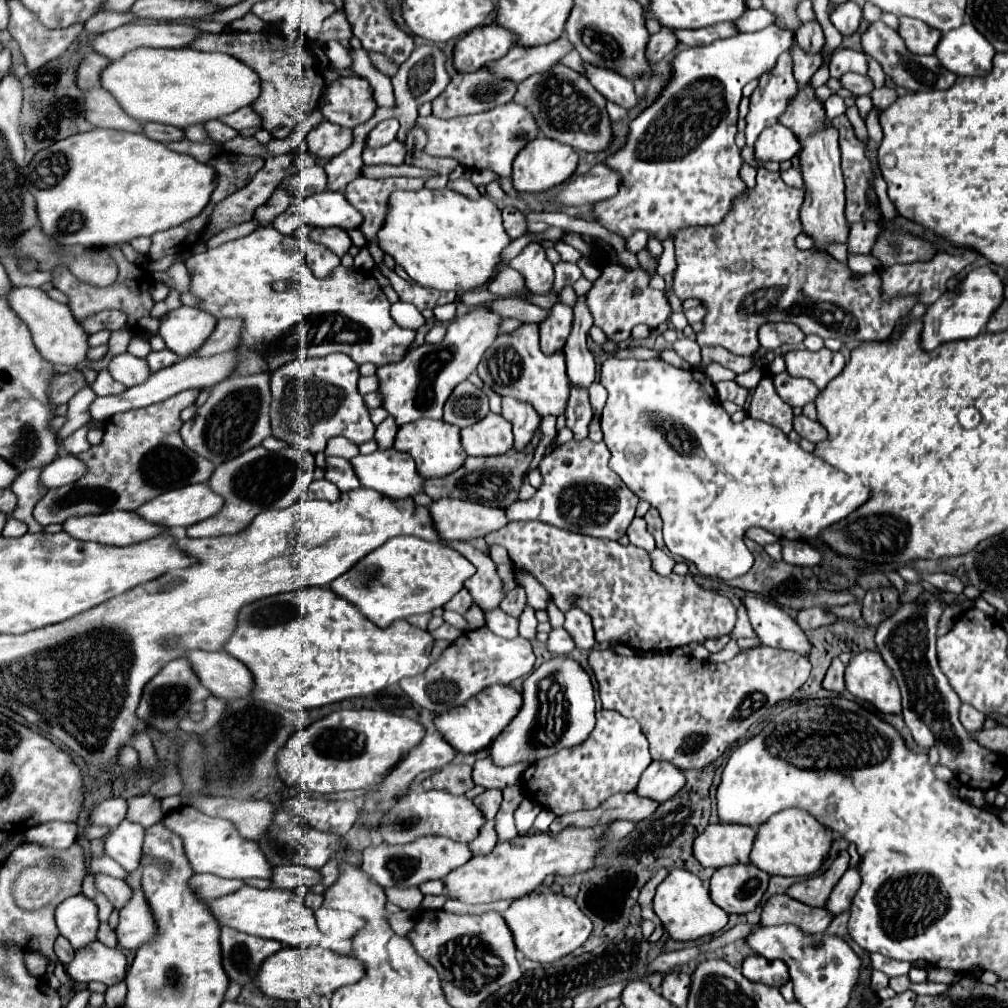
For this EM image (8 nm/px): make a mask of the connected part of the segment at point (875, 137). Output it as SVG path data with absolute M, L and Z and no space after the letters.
M873 107L869 111L869 115L865 117L865 125L867 125L867 131L869 131L869 137L873 143L881 143L883 139L883 131L881 131L881 125L879 125L879 113L877 113L877 107Z

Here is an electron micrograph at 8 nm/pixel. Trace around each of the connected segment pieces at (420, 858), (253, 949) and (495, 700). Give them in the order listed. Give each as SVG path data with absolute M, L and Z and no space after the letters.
M423 837L405 845L371 845L363 851L363 871L367 871L383 889L415 887L431 879L443 879L455 867L461 867L473 857L467 843L457 843L447 837Z
M221 927L223 969L231 981L241 985L251 985L259 965L281 947L283 945L279 941L239 933L231 927Z
M509 685L487 687L487 691L481 691L479 695L475 695L475 699L469 699L467 705L455 707L455 709L435 717L435 727L443 737L447 737L447 743L451 743L457 751L477 753L481 749L487 749L497 739L497 735L519 713L521 705L523 705L523 697L513 687L509 687Z

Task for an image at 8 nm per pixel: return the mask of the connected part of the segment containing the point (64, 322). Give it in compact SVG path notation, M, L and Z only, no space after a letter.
M11 287L11 291L7 293L7 303L17 313L17 317L29 327L33 343L43 359L47 359L49 363L59 363L67 367L75 367L77 363L87 359L85 355L89 351L89 345L87 345L89 335L73 319L67 305L53 301L43 289L35 289L35 287Z

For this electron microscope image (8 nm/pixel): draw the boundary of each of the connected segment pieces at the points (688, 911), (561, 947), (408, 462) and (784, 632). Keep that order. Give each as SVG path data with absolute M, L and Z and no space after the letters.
M673 869L665 877L665 881L657 887L653 909L661 919L669 937L675 941L691 941L705 935L713 935L721 931L727 923L727 913L711 901L709 889L703 885L703 881L685 869Z
M531 891L519 899L515 899L509 909L503 913L503 919L513 935L515 947L531 961L537 963L553 963L569 953L573 953L577 947L581 947L589 933L591 933L591 921L583 911L579 911L577 903L565 897L563 893L553 891Z
M377 449L371 455L357 455L353 461L355 475L359 477L363 487L375 489L391 499L403 499L403 497L413 497L423 491L423 477L415 469L415 461L411 455L401 453L397 449Z
M739 595L739 601L747 609L751 627L763 645L789 649L801 655L811 651L805 633L795 627L795 619L783 611L781 605L763 601L757 595Z

